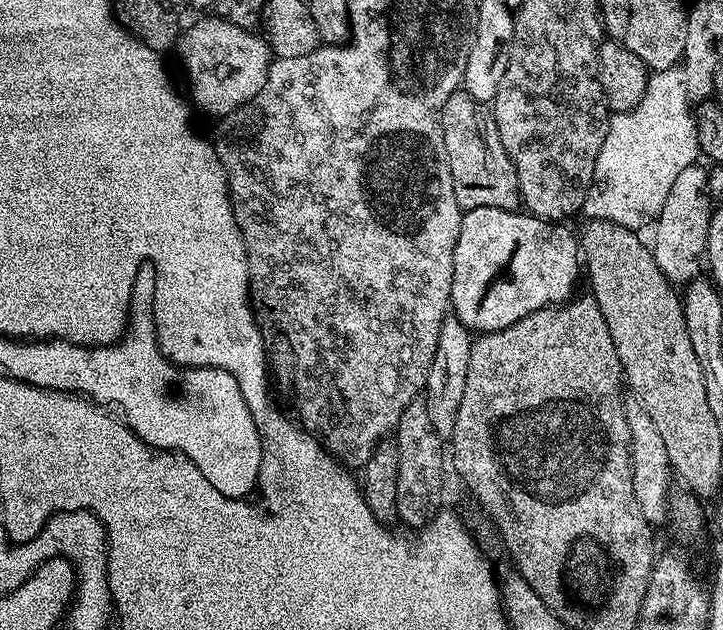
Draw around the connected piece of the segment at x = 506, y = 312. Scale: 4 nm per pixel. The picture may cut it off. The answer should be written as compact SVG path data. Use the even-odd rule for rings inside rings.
M469 208L461 215L460 229L458 230L458 242L454 246L454 270L452 271L452 298L450 301L451 311L454 313L465 329L471 330L473 333L483 334L485 332L497 332L502 330L506 326L510 326L514 322L518 322L523 316L529 316L531 312L538 312L543 308L551 308L553 306L559 306L571 299L573 299L574 293L577 291L576 279L581 279L582 276L582 260L578 255L578 240L568 226L561 226L556 222L549 222L547 220L540 220L536 216L531 214L523 214L516 210L505 210L503 208ZM512 260L512 281L509 284L492 284L496 280L496 275L499 272L504 272L508 268L508 263Z

